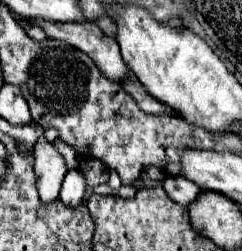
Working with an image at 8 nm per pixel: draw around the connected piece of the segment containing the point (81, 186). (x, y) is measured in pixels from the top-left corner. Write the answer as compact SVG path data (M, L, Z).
M68 170L64 184L62 184L62 192L60 192L60 200L68 206L78 206L82 202L86 190L86 178L82 170Z

